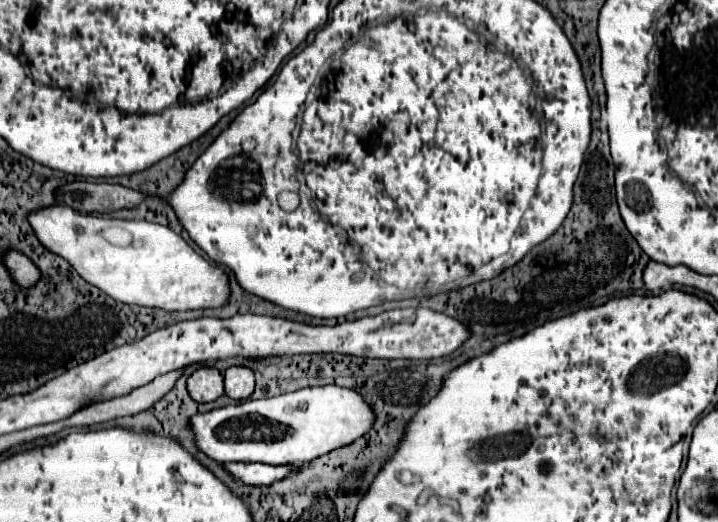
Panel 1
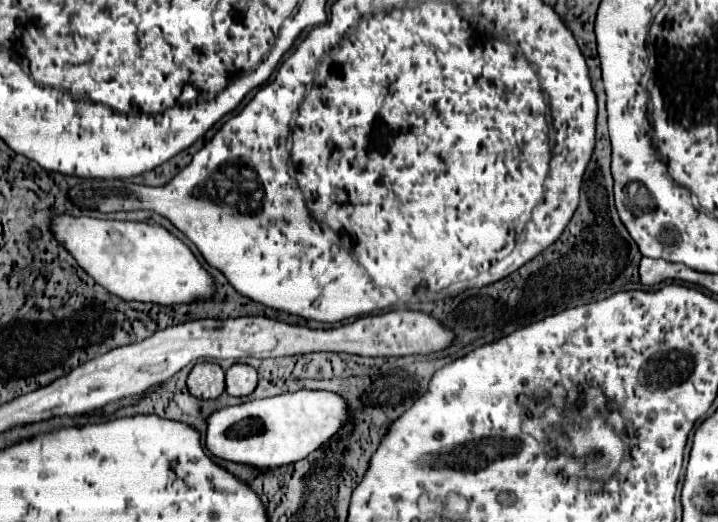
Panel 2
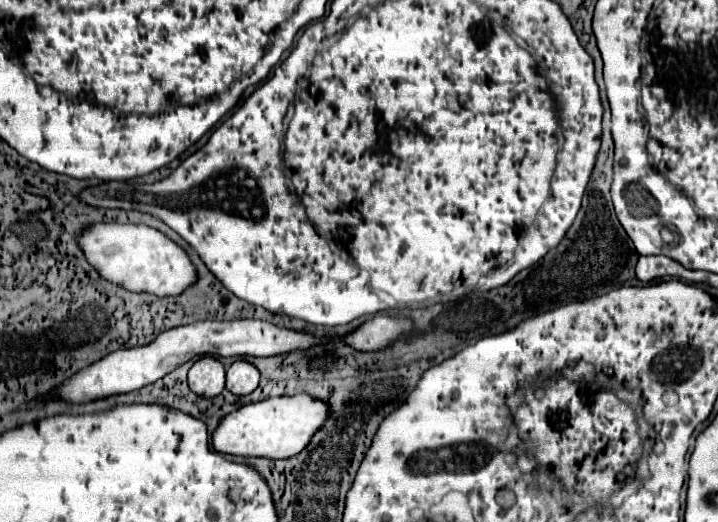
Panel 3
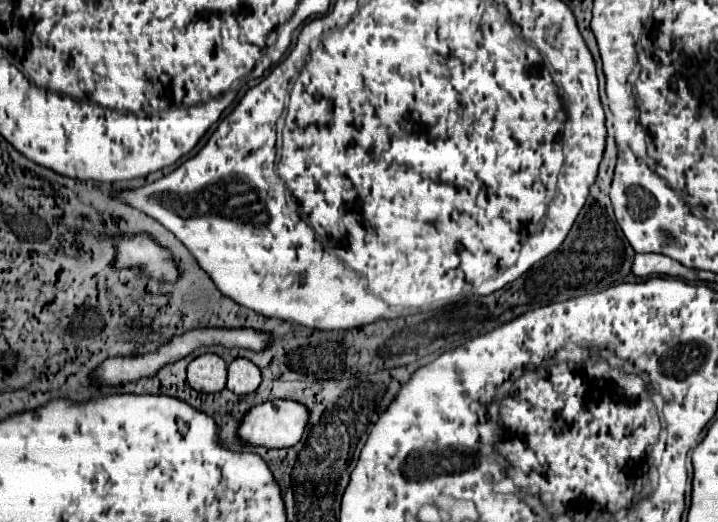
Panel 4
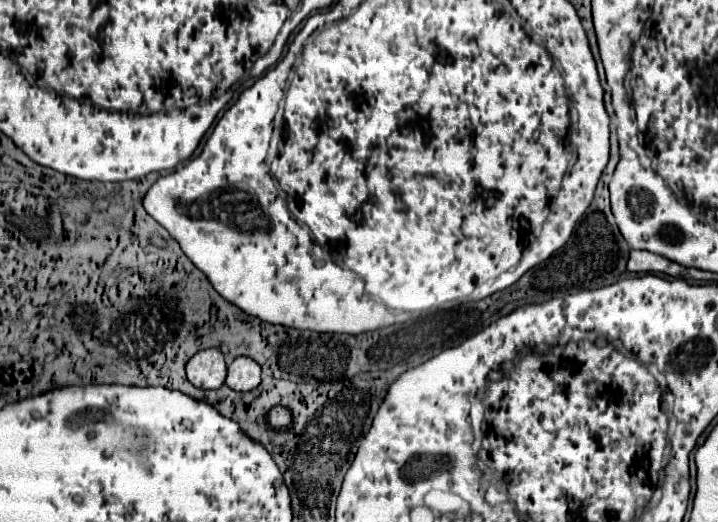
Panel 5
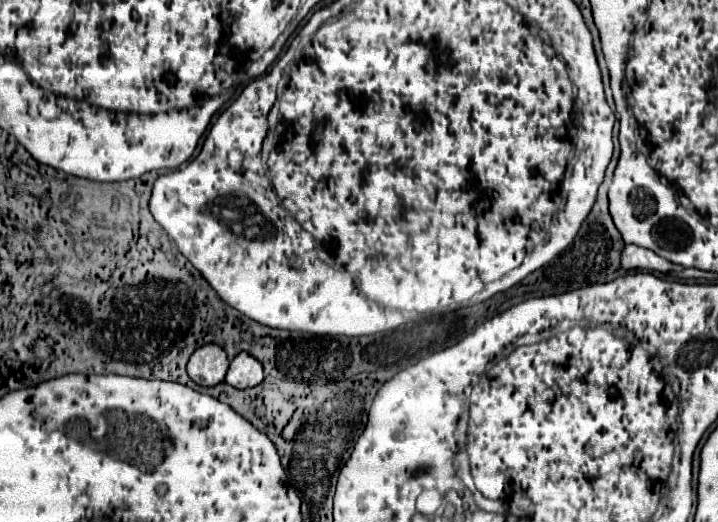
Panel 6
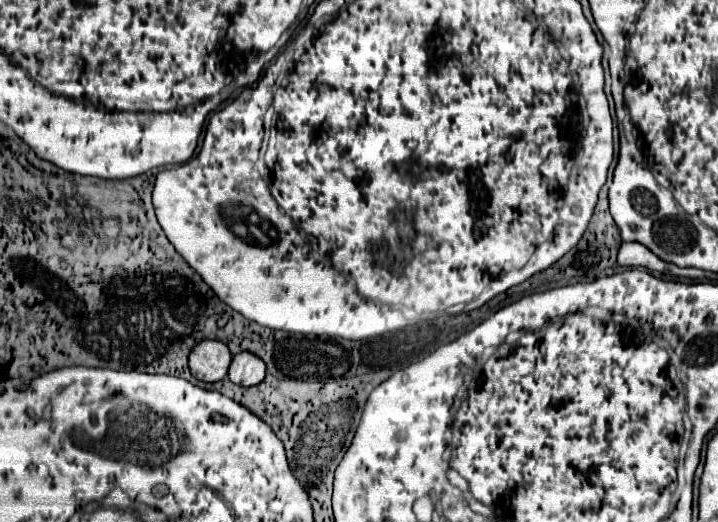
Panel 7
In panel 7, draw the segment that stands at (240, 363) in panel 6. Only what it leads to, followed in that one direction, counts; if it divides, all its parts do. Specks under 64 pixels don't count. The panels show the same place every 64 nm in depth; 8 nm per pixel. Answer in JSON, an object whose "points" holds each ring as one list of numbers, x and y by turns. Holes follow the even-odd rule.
{"points":[[240,352,232,358,228,380,238,384,238,386,256,386,264,380,264,362,250,354,250,352]]}

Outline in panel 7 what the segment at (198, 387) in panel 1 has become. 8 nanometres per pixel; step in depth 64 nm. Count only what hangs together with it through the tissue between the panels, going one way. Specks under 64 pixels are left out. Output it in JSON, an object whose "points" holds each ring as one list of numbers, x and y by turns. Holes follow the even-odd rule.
{"points":[[204,340,196,344,196,348,192,348,188,368,196,380,218,382,228,374,230,360,232,354,222,342]]}

